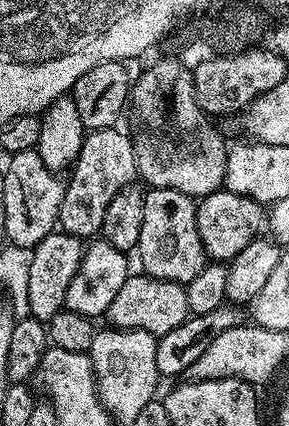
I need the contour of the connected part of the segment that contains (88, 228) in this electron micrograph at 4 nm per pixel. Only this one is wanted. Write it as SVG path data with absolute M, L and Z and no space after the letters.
M115 126L87 131L84 146L80 150L73 168L69 169L68 177L70 176L70 180L65 181L66 189L64 190L64 202L60 202L58 228L70 236L97 237L101 233L104 213L108 211L108 205L112 203L112 198L116 198L116 194L120 194L138 180L138 167L136 166L138 150L135 141L130 141L120 129L121 127Z

